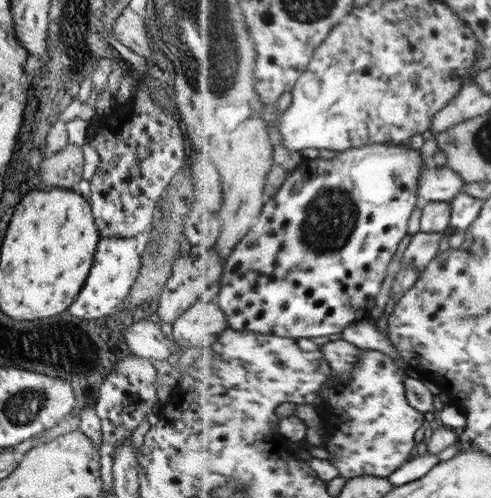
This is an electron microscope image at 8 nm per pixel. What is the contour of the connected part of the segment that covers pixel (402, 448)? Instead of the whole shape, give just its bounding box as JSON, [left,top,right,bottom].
[319,350,427,478]

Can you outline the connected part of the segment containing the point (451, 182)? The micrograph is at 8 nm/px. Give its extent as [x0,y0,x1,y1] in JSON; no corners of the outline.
[418,162,465,204]

